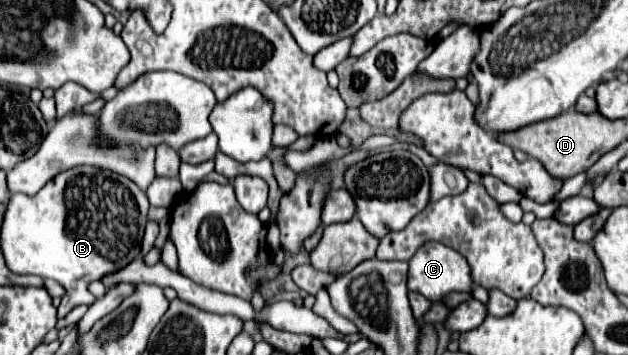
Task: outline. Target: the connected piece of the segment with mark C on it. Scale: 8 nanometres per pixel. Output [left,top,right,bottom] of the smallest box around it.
[408,241,474,301]

